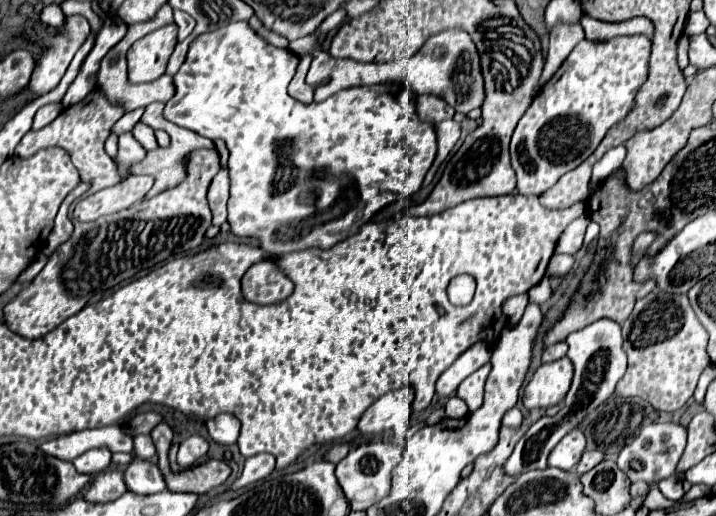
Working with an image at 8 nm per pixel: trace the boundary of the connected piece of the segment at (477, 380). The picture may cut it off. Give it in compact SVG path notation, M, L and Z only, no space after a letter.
M488 362L466 378L457 389L456 395L466 402L470 412L477 410L482 405L484 386L490 370L492 370L492 364Z

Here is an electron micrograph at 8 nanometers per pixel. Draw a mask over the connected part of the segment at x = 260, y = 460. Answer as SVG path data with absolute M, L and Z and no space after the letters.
M256 454L252 458L246 458L246 464L244 464L244 472L242 476L234 482L232 488L242 488L250 482L256 482L260 478L266 478L276 466L276 458L272 454Z

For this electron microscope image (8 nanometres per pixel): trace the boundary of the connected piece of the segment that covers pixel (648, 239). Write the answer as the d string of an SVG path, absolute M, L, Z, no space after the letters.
M646 230L646 232L638 234L638 238L636 238L634 244L632 244L632 256L638 256L642 250L646 250L656 238L658 238L658 234L652 232L652 230Z

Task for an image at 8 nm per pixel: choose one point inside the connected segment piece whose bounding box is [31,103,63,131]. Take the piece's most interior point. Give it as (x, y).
(46, 114)

